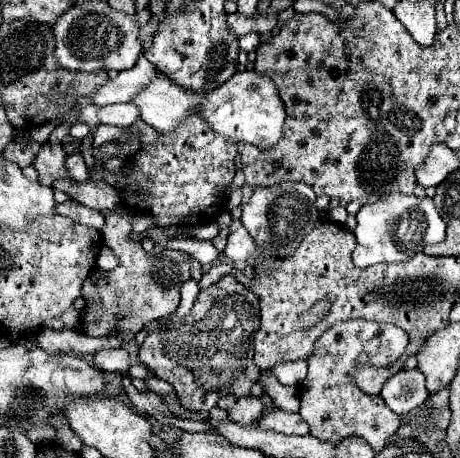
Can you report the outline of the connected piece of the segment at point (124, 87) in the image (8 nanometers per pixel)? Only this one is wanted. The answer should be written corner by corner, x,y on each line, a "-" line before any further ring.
141,53
133,69
121,71
117,77
109,79
99,91
91,93
89,97
93,99
95,105
101,105
101,107
111,103
127,103
133,99
133,95
143,91
157,75
159,75
159,69
155,69
155,65
151,65
151,61
147,61
145,55

